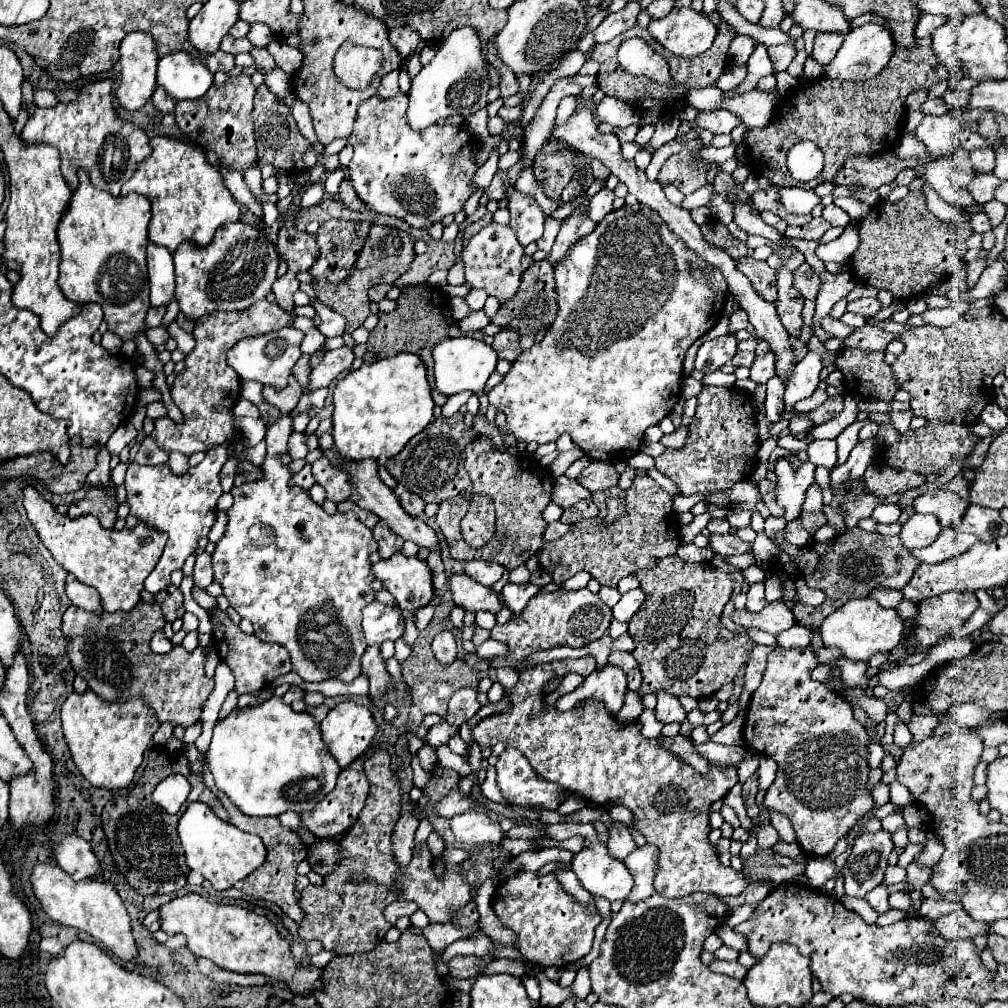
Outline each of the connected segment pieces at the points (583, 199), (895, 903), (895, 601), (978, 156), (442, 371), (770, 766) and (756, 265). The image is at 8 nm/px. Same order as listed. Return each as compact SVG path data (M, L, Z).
M583 191L581 195L575 195L569 203L573 205L573 213L561 221L561 231L549 253L549 261L553 265L557 265L565 257L565 253L575 241L579 241L581 237L589 235L595 229L595 223L587 217L587 209L589 209L587 191Z
M897 891L897 893L891 893L891 895L889 895L889 905L891 905L893 909L909 911L909 909L911 909L911 899L907 897L907 893Z
M875 589L871 597L873 597L877 603L881 603L883 607L887 607L887 609L897 609L899 603L903 601L901 591L897 591L897 589Z
M975 149L971 151L971 161L981 173L991 173L995 167L995 153L993 149Z
M457 337L457 339L443 339L431 349L435 361L435 383L437 391L451 397L461 391L473 391L480 400L480 413L485 414L489 405L488 397L483 394L483 385L489 375L495 371L497 353L493 347L485 345L483 341L475 341L471 337Z
M759 757L759 767L757 767L757 787L761 789L761 791L765 791L771 783L773 783L773 779L775 779L775 771L777 771L777 763L773 761L773 759L769 759L769 757Z
M741 257L737 261L737 269L751 281L753 289L767 301L775 301L777 295L777 281L775 271L765 263L753 257Z

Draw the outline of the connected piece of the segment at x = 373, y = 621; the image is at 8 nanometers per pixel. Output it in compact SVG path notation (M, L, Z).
M373 601L363 609L363 631L369 645L381 645L385 639L397 641L397 637L403 635L403 629L399 611L379 601Z

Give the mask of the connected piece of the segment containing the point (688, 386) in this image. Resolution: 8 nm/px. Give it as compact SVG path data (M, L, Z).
M685 377L685 385L683 385L683 399L689 399L689 397L695 397L699 395L701 391L701 383L693 377Z

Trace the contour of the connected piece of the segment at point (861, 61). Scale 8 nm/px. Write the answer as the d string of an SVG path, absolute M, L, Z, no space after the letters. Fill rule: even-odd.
M867 23L859 29L851 29L845 35L845 41L839 49L839 53L835 55L835 59L825 67L825 75L831 79L845 79L845 81L865 81L865 79L873 79L881 73L881 69L889 63L891 55L895 51L895 43L891 37L891 31L887 27L875 25L875 23Z

